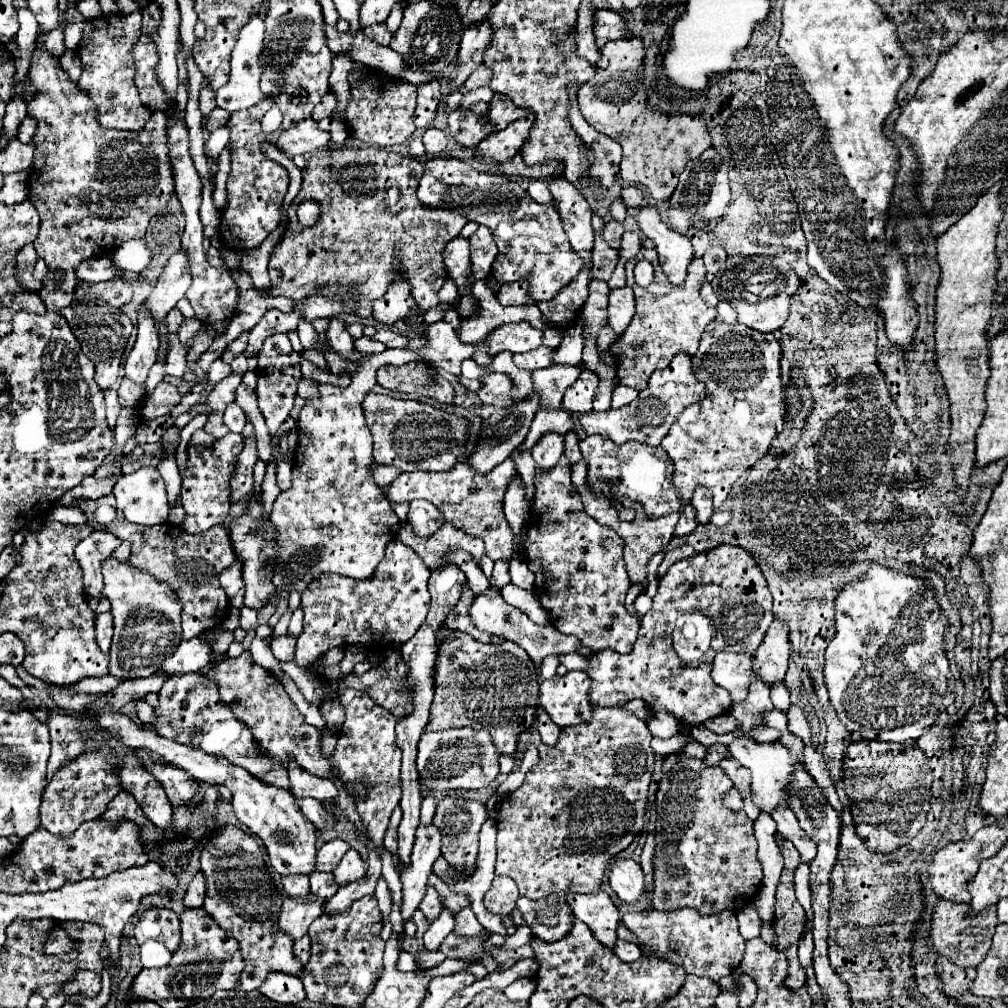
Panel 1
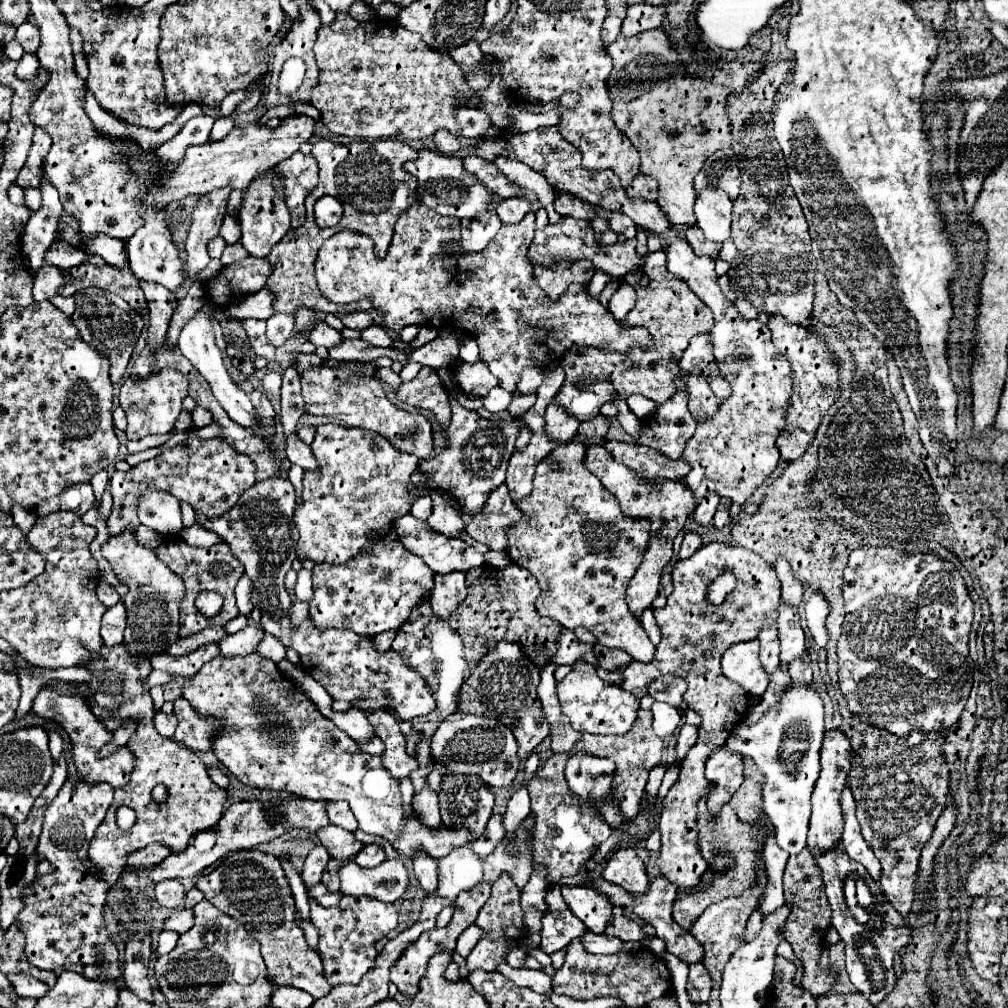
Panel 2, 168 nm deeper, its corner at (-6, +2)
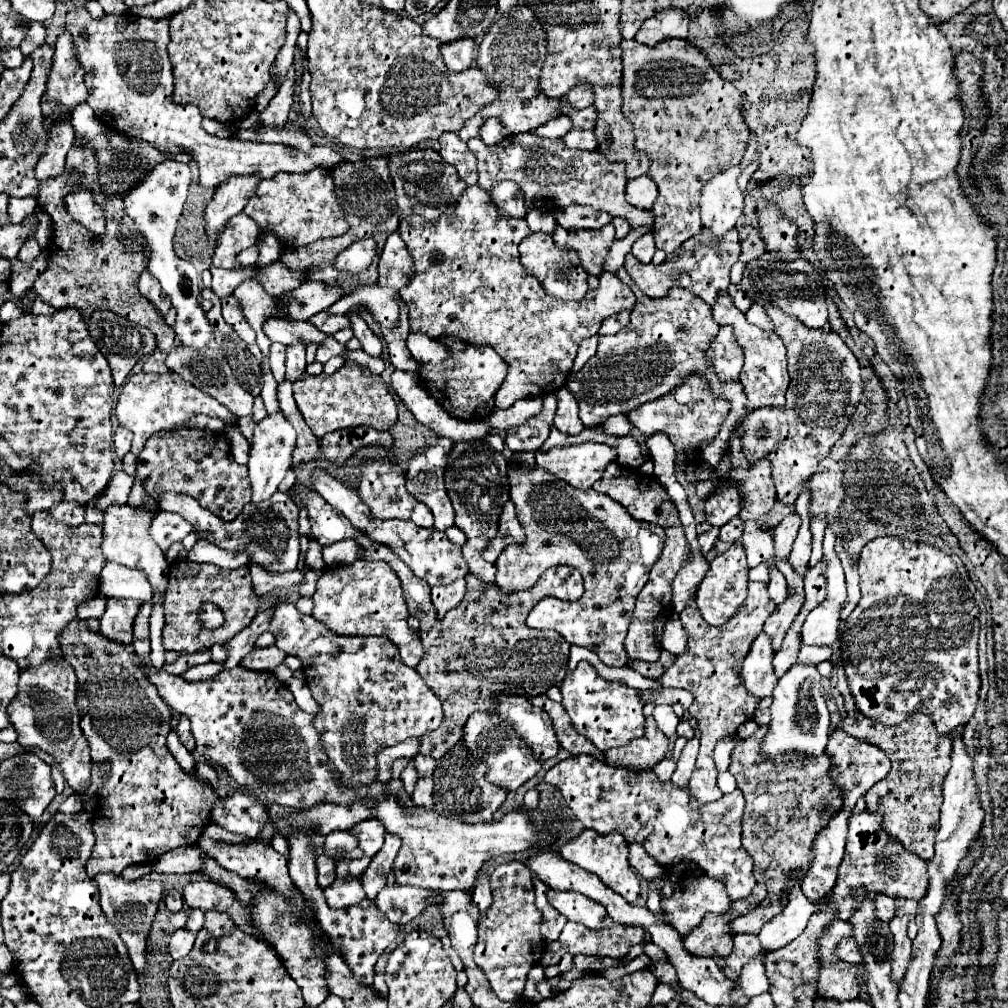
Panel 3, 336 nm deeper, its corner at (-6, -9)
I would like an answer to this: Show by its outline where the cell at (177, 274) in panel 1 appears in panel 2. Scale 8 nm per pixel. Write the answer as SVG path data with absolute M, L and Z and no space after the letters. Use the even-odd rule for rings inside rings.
M231 187L217 189L199 197L199 203L193 213L193 223L185 241L185 275L191 281L197 281L199 273L209 263L207 243L219 235L229 193Z

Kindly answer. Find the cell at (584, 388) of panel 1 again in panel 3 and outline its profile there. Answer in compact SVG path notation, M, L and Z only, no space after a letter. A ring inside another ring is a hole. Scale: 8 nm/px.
M691 374L689 378L685 378L685 382L681 382L681 386L677 386L677 390L671 390L669 394L629 412L629 420L635 428L628 435L633 436L640 444L646 444L645 434L655 432L667 434L667 438L673 442L677 450L677 466L687 468L689 464L695 462L703 444L713 442L713 438L719 434L721 424L725 422L729 410L731 410L729 402L713 394L705 378L697 378L697 374Z

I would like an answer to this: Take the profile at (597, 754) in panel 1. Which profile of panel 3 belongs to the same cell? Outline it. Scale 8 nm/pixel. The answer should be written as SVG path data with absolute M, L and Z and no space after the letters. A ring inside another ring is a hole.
M649 716L645 722L645 734L641 738L635 738L633 742L629 742L629 746L607 750L605 758L609 766L641 772L661 762L665 758L667 746L669 738L657 728L653 716Z

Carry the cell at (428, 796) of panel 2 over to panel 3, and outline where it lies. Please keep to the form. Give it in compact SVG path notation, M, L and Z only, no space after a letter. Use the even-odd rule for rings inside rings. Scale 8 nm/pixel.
M419 776L411 798L417 806L429 810L433 806L433 776Z

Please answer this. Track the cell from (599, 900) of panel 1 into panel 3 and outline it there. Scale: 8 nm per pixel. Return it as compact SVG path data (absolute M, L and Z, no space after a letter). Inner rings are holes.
M549 890L547 898L549 898L549 904L555 906L555 910L559 910L567 920L579 922L579 924L583 924L587 928L593 928L593 930L597 926L601 926L603 918L607 916L607 912L601 904L585 898L583 894Z

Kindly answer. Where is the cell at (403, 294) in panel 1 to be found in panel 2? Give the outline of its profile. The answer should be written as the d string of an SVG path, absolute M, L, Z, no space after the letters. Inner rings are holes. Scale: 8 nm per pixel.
M415 203L407 209L407 213L403 213L397 223L395 223L395 235L393 235L393 241L391 241L391 247L389 247L389 253L385 259L377 259L373 249L371 249L371 241L369 237L361 235L361 233L355 233L355 231L339 231L335 233L333 237L329 237L323 247L319 249L319 255L317 255L317 263L315 263L315 277L317 277L317 287L319 291L323 293L323 297L327 297L329 301L333 303L357 303L357 301L363 301L363 299L369 299L373 303L373 309L383 317L383 323L387 329L399 333L403 327L407 325L421 325L421 327L433 327L437 331L467 331L479 345L479 351L481 351L481 359L489 365L491 373L499 379L499 385L505 389L505 391L513 391L515 385L517 385L517 379L519 379L519 373L521 369L529 367L529 365L539 365L541 369L553 365L557 359L563 357L563 351L565 347L577 343L577 345L591 345L591 347L597 347L601 351L607 351L607 353L621 353L621 355L629 355L635 347L641 347L643 351L647 347L651 347L653 339L649 339L649 331L645 331L643 327L623 327L599 301L591 299L587 295L587 285L573 285L569 287L569 291L565 291L563 299L557 299L557 301L551 301L547 299L547 295L537 287L537 283L533 281L533 265L531 261L525 257L527 253L527 247L533 239L533 233L535 233L535 213L527 213L525 219L519 223L519 225L509 225L509 227L501 227L499 233L495 235L495 239L487 245L487 249L479 251L479 253L463 253L459 249L459 219L453 219L453 217L441 217L437 215L433 209L425 207L423 203Z

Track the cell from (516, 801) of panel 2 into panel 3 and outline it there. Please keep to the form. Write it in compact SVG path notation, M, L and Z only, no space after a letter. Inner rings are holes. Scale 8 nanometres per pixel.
M507 862L491 874L493 904L479 916L479 940L475 944L475 962L491 982L493 992L501 1000L517 1000L523 996L527 972L541 960L541 912L535 906L533 874L523 862Z

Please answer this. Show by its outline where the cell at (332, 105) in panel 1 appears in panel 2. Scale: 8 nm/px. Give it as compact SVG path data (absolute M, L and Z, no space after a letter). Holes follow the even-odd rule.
M337 13L337 21L333 25L323 25L319 29L319 39L315 43L315 61L321 75L319 85L313 91L313 105L321 111L321 121L333 133L373 141L395 139L403 143L431 137L437 129L447 129L453 135L459 135L459 125L455 123L451 113L453 105L483 109L491 115L497 127L507 127L507 105L511 101L511 93L499 79L499 65L491 55L487 55L487 61L493 63L495 77L487 89L475 91L467 87L461 69L449 55L429 49L423 43L421 35L405 31L395 19L373 17L371 21L357 23L349 13Z

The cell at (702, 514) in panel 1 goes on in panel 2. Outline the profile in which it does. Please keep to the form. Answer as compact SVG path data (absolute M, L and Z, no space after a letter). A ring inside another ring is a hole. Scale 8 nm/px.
M721 497L721 507L717 507L717 511L715 511L713 525L715 525L717 529L723 529L729 521L731 521L731 517L729 517L729 499Z

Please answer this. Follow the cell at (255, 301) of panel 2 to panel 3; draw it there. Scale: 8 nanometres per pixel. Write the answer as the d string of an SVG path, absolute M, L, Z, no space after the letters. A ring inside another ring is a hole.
M305 282L297 290L293 290L293 302L289 304L289 320L307 320L313 314L329 308L343 296L343 288L339 284L325 286L325 282Z

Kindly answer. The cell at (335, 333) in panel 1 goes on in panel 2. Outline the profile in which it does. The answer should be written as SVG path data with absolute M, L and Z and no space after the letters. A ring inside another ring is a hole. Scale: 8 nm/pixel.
M319 321L309 329L309 341L313 341L315 345L323 345L323 347L335 347L343 341L343 335L341 331L329 329L325 321Z

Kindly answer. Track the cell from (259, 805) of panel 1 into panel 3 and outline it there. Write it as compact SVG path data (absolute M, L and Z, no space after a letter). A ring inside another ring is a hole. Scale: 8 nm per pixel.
M393 884L393 886L385 886L379 892L375 904L391 922L407 924L415 916L419 916L429 904L437 904L437 894L441 892Z

